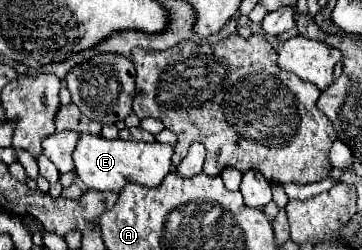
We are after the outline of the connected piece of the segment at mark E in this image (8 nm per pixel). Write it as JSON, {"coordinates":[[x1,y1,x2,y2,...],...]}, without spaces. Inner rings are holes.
{"coordinates":[[80,135,80,141,74,149,76,175,84,181,88,189,96,191,122,191,124,185,136,183,144,187,158,187,164,177,170,173,170,157,174,149,166,143,136,143,124,139,104,139,100,135]]}

